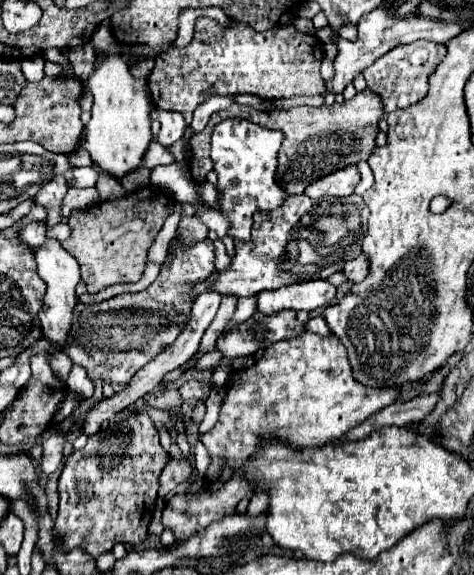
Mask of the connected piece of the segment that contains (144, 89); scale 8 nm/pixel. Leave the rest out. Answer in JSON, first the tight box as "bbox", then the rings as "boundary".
{"bbox":[81,25,153,179],"boundary":[[[101,25],[93,37],[91,43],[97,51],[109,53],[103,65],[95,71],[95,75],[89,79],[89,89],[93,93],[93,109],[91,109],[91,121],[85,125],[85,137],[81,139],[81,145],[91,153],[91,159],[95,165],[99,165],[103,171],[115,175],[121,179],[127,171],[137,169],[147,145],[151,143],[151,121],[149,113],[153,109],[149,99],[149,87],[147,81],[135,79],[129,73],[129,65],[121,59],[119,47],[115,45],[113,33],[109,27]]]}

